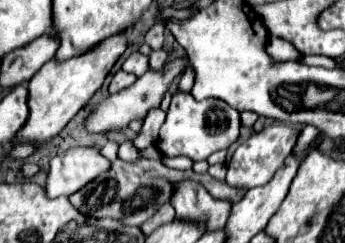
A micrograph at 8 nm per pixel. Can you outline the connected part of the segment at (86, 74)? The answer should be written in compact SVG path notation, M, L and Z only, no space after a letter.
M124 33L108 37L94 45L90 51L70 57L66 61L50 59L42 65L42 69L28 81L28 107L30 117L24 125L24 129L16 135L16 141L32 141L32 143L48 143L52 137L56 137L66 123L90 101L90 97L102 87L106 75L114 67L114 63L120 59L120 55L126 51L126 37Z

